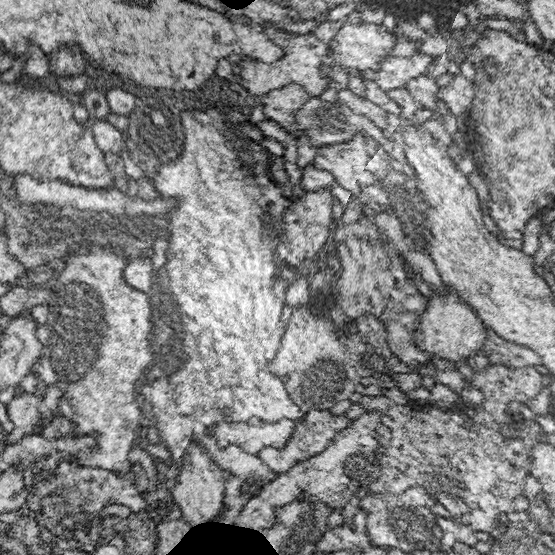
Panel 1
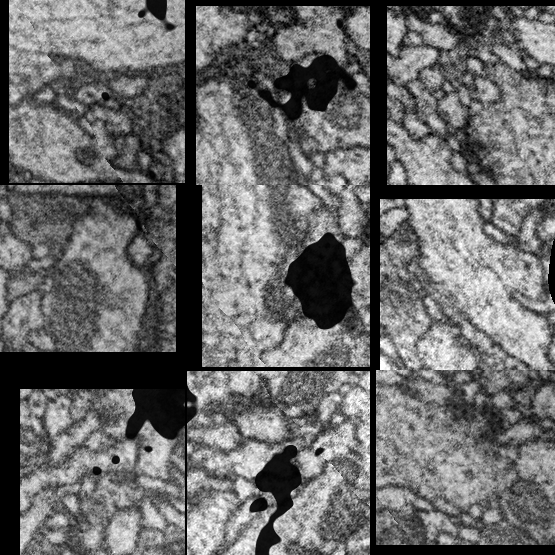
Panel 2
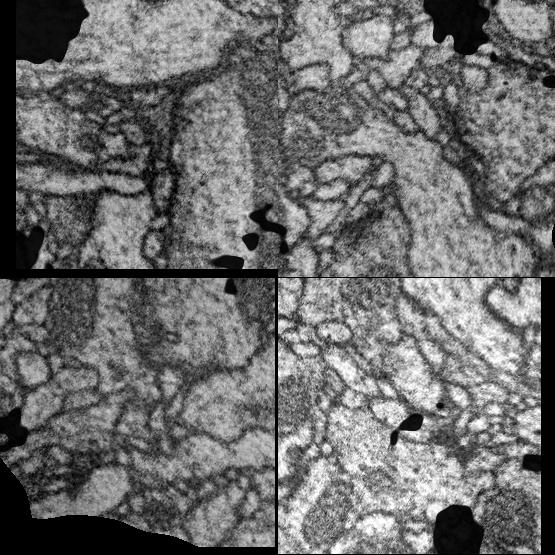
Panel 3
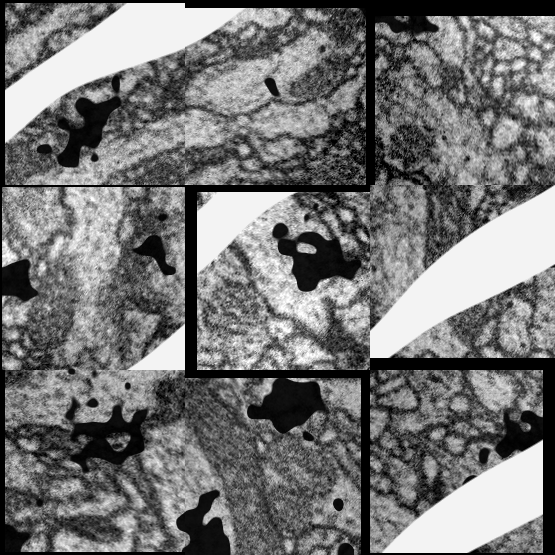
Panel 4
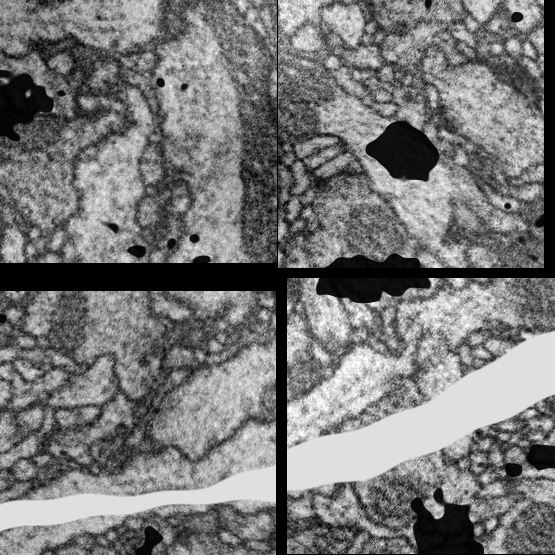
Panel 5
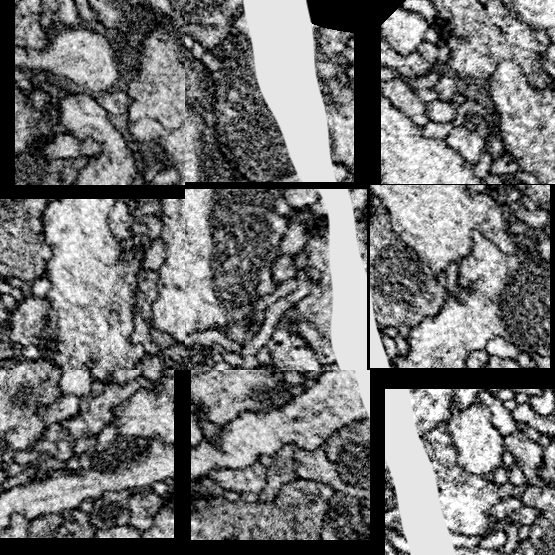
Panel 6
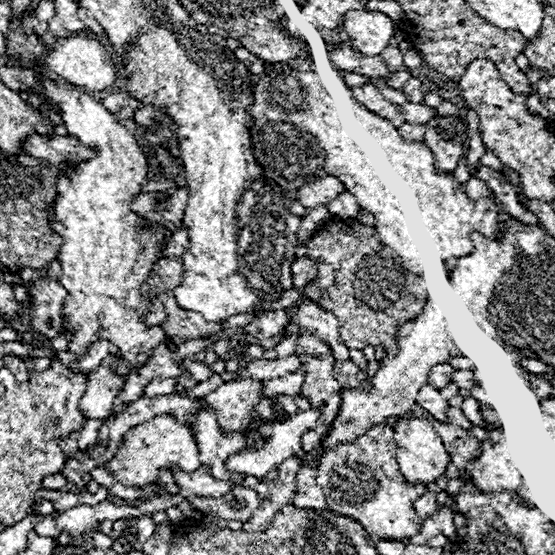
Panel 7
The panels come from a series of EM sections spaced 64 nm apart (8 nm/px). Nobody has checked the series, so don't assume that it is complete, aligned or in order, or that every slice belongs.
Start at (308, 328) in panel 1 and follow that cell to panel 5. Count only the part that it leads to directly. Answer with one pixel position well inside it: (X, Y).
(266, 381)

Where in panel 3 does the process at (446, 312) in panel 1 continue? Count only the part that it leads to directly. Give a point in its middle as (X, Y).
(407, 369)

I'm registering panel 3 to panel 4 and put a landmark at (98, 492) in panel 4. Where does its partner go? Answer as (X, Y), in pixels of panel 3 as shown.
(130, 147)

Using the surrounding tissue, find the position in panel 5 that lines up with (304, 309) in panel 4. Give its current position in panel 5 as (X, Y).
(454, 257)

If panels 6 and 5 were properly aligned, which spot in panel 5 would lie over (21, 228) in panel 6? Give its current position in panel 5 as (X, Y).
(51, 172)

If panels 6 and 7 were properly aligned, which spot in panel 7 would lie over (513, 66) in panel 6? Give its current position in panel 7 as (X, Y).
(482, 64)

